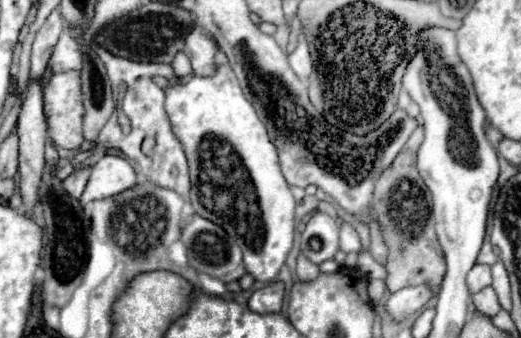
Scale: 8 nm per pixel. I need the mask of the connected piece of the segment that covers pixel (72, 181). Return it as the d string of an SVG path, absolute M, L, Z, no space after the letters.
M84 168L76 174L70 174L64 182L62 182L62 188L64 188L64 194L72 196L72 198L80 198L82 192L84 192L84 186L88 182L88 176L90 176L90 168Z

